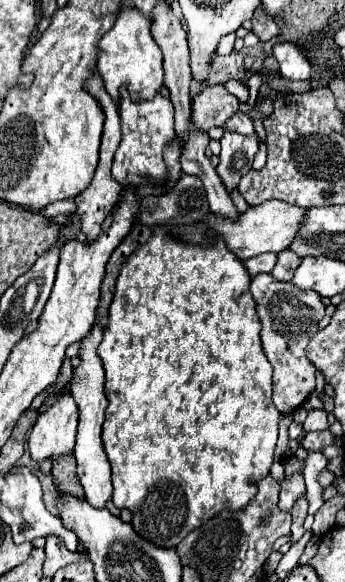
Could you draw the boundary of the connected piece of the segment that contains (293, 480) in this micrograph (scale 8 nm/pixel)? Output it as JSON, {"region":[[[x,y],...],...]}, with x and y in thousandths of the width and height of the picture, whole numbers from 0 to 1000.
{"region":[[[861,811],[861,818],[843,818],[838,825],[814,832],[814,849],[809,849],[809,866],[803,866],[809,876],[838,880],[878,849],[884,849],[884,828],[878,828],[878,818]]]}

